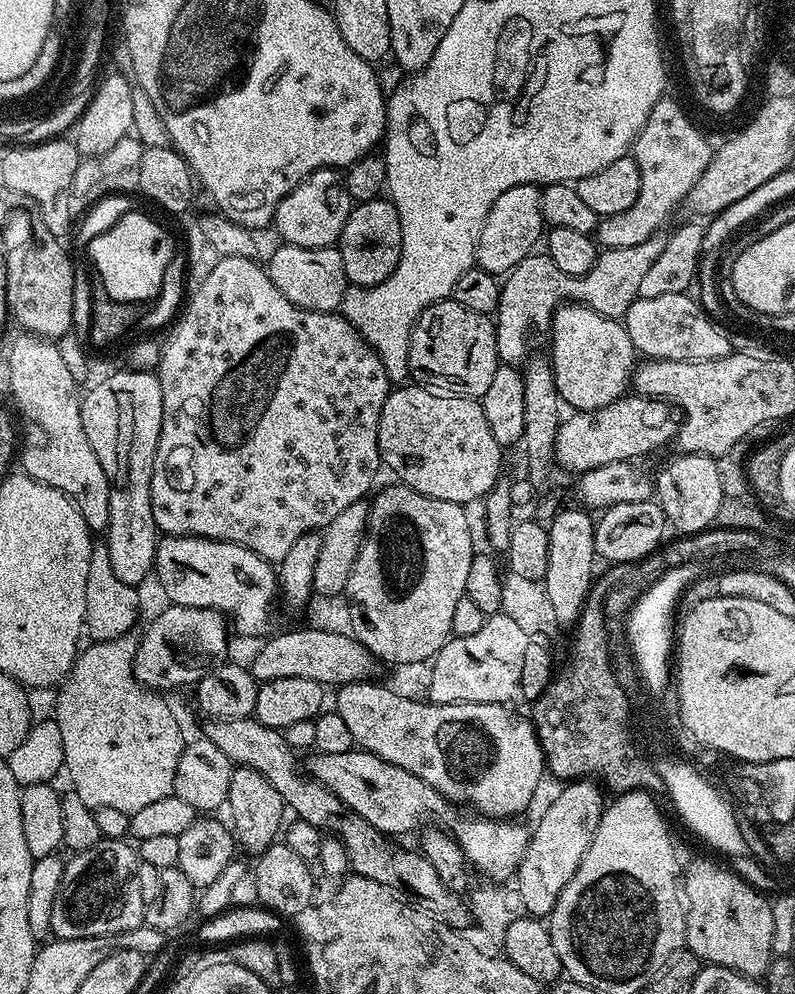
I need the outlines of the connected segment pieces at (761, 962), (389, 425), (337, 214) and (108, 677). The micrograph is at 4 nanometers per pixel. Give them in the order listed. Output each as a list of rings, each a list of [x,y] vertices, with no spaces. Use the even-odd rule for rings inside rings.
[[[696,860],[682,872],[682,896],[686,901],[688,929],[684,935],[687,951],[693,952],[705,965],[717,964],[749,978],[760,978],[767,973],[774,959],[774,914],[769,897],[748,884],[731,867],[723,868],[712,860]]]
[[[408,386],[393,387],[382,406],[378,422],[378,446],[383,467],[393,468],[396,471],[395,479],[418,494],[465,506],[471,505],[471,500],[483,501],[497,480],[501,479],[502,446],[494,442],[494,434],[490,434],[490,426],[486,423],[486,414],[479,399],[441,394],[423,386],[404,387]]]
[[[320,168],[311,172],[301,184],[290,190],[290,194],[286,194],[286,198],[282,198],[282,202],[278,202],[274,229],[285,244],[331,248],[339,241],[353,207],[354,202],[344,188],[341,173],[334,168]]]
[[[136,625],[126,632],[119,635],[118,638],[93,641],[86,647],[83,647],[77,655],[76,662],[69,672],[64,683],[59,685],[56,696],[56,704],[54,706],[54,727],[61,731],[64,770],[72,782],[71,787],[76,791],[82,802],[86,803],[90,809],[98,809],[102,806],[113,807],[114,810],[120,810],[123,813],[132,815],[143,807],[150,805],[153,802],[158,802],[160,798],[173,795],[174,772],[178,766],[178,760],[181,757],[181,752],[186,743],[186,736],[182,734],[182,728],[169,704],[160,696],[157,691],[149,689],[140,684],[133,674],[134,654],[137,653],[137,648],[140,645],[140,640],[143,636],[143,627]]]

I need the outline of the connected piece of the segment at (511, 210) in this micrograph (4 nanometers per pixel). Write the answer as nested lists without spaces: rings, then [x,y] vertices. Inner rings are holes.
[[[534,184],[510,186],[502,194],[498,194],[498,202],[486,214],[486,222],[482,226],[482,234],[476,243],[476,264],[491,276],[500,278],[512,271],[527,256],[533,255],[536,243],[541,243],[545,235],[546,225],[540,209],[540,188]]]

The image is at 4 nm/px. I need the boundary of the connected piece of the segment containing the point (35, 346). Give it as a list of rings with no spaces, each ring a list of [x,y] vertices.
[[[22,332],[19,335],[6,352],[10,368],[6,386],[12,394],[15,404],[13,407],[20,418],[22,416],[30,422],[26,430],[23,429],[22,432],[22,447],[18,452],[19,463],[24,463],[23,471],[27,475],[46,486],[54,486],[66,493],[82,514],[82,518],[88,523],[89,529],[96,534],[103,533],[108,527],[108,515],[110,514],[110,486],[102,470],[102,462],[98,462],[90,446],[90,438],[86,438],[86,431],[82,424],[79,385],[72,378],[53,341],[45,340],[32,333]]]

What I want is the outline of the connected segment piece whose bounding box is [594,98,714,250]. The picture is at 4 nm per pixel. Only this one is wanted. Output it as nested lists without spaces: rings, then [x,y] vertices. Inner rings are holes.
[[[662,98],[654,106],[654,110],[650,110],[646,126],[642,126],[642,130],[632,143],[630,155],[640,171],[638,198],[634,198],[634,206],[630,206],[630,210],[622,210],[622,214],[605,216],[597,223],[594,239],[601,249],[623,250],[625,246],[638,246],[639,243],[646,242],[646,238],[657,235],[661,231],[660,227],[671,218],[672,211],[687,201],[690,190],[698,182],[698,178],[702,178],[706,166],[712,160],[713,145],[708,145],[707,138],[692,125],[692,120],[684,113],[683,106],[676,100],[668,99]]]

